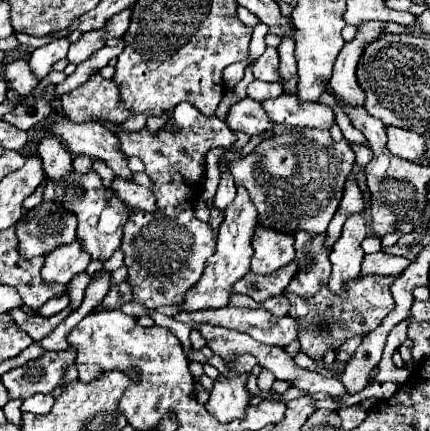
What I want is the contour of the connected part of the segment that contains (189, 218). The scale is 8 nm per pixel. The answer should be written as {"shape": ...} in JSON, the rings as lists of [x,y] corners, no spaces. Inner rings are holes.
{"shape":[[[179,103],[175,107],[173,123],[175,125],[161,127],[157,133],[147,131],[147,127],[135,133],[117,133],[119,149],[127,157],[139,157],[143,161],[145,173],[153,181],[153,195],[157,197],[155,211],[137,209],[131,213],[131,219],[127,219],[123,225],[121,241],[121,251],[129,271],[127,283],[133,287],[133,301],[143,303],[149,309],[181,303],[185,291],[199,281],[207,257],[213,255],[215,231],[209,223],[203,223],[195,217],[193,207],[203,191],[205,153],[211,147],[231,147],[237,141],[235,133],[219,117],[207,117],[191,103]],[[127,257],[143,257],[139,259],[143,265],[133,267],[131,261],[137,259]],[[153,259],[159,259],[159,271],[153,271],[149,265],[145,265],[145,261],[149,263]]]}

